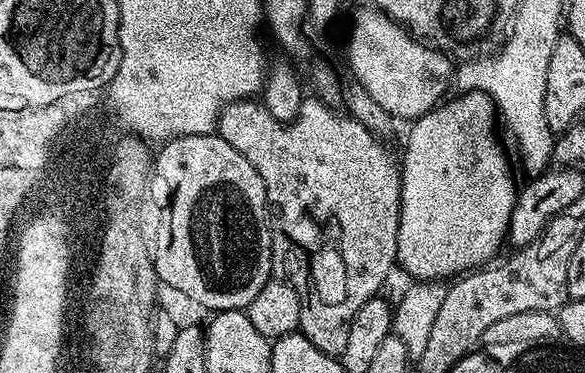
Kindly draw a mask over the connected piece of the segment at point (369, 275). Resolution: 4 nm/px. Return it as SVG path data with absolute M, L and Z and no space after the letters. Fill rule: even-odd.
M307 97L304 98L295 120L291 123L282 123L269 113L269 109L263 107L262 102L256 101L254 98L238 99L235 103L228 103L219 112L217 133L225 141L229 141L229 145L233 145L233 149L237 149L237 153L241 153L241 157L245 157L245 161L249 161L249 165L253 165L253 169L257 169L257 173L265 185L271 225L271 265L274 274L291 283L293 289L297 289L297 297L301 297L299 331L310 343L317 345L317 349L321 349L321 353L341 357L345 353L346 343L349 342L349 325L353 321L353 317L357 317L357 309L361 309L361 305L365 305L365 301L376 298L382 292L379 290L382 289L383 282L386 281L387 274L391 271L391 266L394 268L397 263L395 254L397 253L399 202L401 201L401 181L399 180L401 167L396 160L395 163L391 160L390 153L379 144L382 143L380 136L369 133L369 129L365 129L365 125L361 125L356 119L351 118L350 114L338 115L335 110L334 106L324 103L318 97Z

